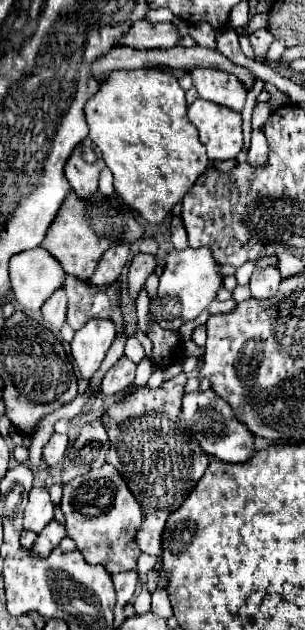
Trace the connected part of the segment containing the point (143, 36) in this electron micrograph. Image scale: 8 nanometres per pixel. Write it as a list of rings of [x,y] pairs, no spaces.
[[[145,19],[135,21],[125,35],[117,39],[115,45],[125,45],[133,49],[169,49],[177,45],[181,37],[171,23],[149,23]]]

